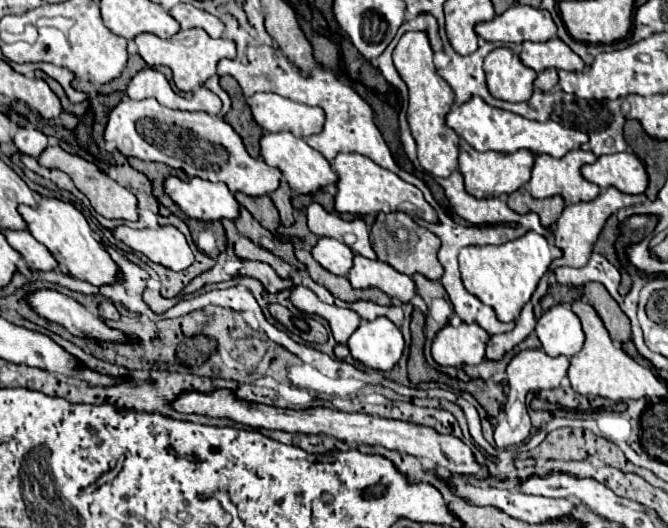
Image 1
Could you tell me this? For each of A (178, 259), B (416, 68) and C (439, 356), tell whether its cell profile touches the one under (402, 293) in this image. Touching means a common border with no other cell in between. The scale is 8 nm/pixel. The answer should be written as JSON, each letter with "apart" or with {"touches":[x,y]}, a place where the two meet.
{"A":"apart","B":"apart","C":"apart"}

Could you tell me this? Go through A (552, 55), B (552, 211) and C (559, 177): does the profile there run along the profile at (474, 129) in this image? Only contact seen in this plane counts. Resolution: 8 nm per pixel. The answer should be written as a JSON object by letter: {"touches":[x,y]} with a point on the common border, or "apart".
{"A":"apart","B":"apart","C":{"touches":[556,157]}}

